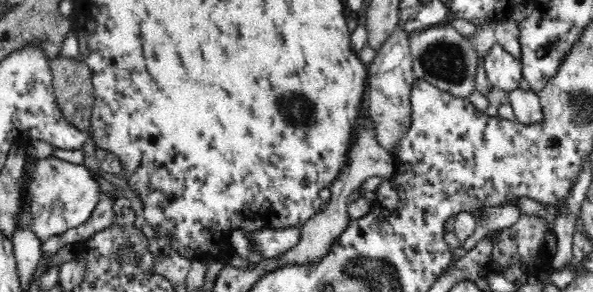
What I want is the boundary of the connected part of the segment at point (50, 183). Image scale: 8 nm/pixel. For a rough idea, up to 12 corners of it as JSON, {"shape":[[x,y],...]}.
{"shape":[[38,160],[34,226],[42,244],[86,224],[104,198],[92,170]]}

